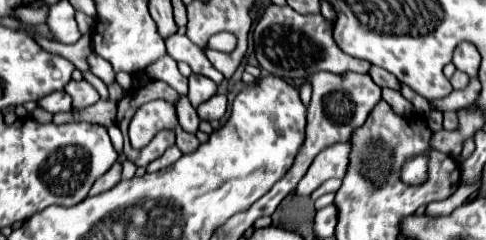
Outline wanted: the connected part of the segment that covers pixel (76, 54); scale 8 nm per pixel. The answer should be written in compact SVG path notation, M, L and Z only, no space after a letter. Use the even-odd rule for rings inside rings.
M31 35L45 51L51 51L51 53L57 53L61 57L67 57L81 73L87 73L91 71L89 69L89 63L87 63L87 55L93 53L93 45L91 45L91 37L89 35L83 35L77 43L73 45L63 45L63 43L55 43L55 41L49 41L41 35Z

